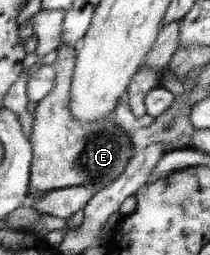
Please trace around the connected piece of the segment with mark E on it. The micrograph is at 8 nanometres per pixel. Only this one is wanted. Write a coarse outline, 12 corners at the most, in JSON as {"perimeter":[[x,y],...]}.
{"perimeter":[[60,44],[35,108],[28,201],[100,191],[133,147],[112,117],[71,112],[76,50]]}

